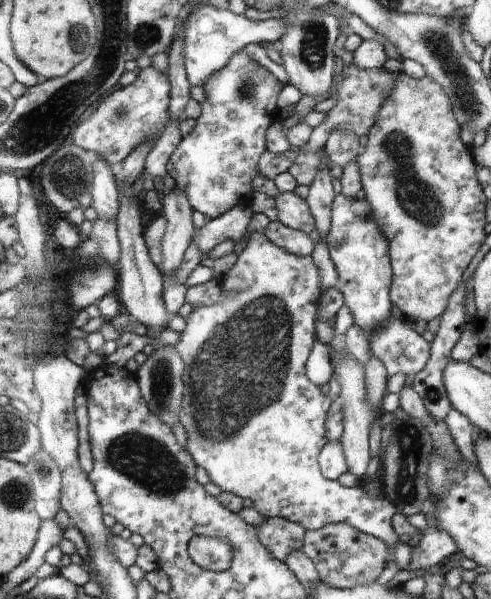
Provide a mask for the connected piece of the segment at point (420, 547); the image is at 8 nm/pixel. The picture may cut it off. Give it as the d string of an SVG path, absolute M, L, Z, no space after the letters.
M442 529L423 532L421 541L413 548L411 563L406 570L442 566L445 559L458 557L459 551L450 535Z

